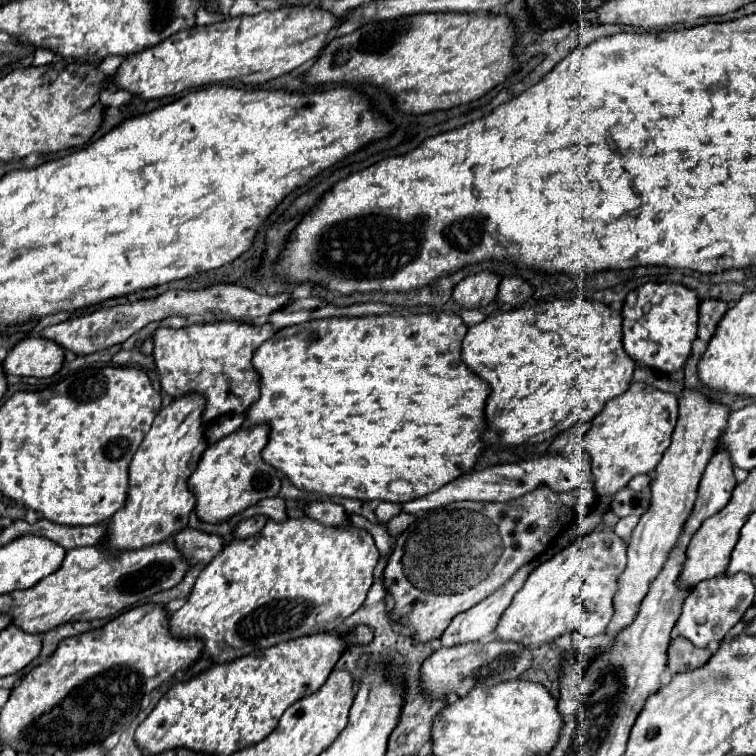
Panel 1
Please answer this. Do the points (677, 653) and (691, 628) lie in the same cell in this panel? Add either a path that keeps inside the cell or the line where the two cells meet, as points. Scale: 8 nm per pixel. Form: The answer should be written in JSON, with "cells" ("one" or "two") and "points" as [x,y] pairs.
{"cells":"two","points":[[680,636],[684,636],[684,638],[687,638],[694,646],[697,646],[698,648],[708,647]]}

